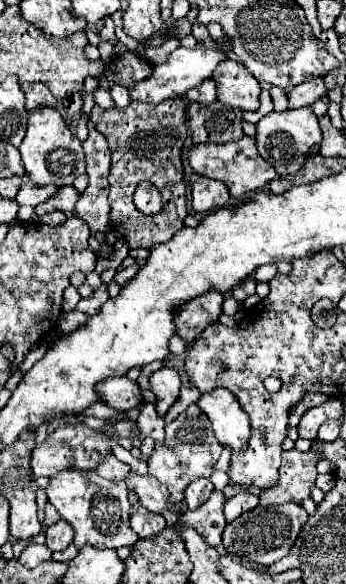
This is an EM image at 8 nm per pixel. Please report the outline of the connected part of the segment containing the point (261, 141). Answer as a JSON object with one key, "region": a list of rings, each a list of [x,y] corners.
{"region":[[[310,107],[302,109],[286,109],[282,113],[270,113],[262,121],[256,123],[256,145],[260,155],[278,171],[278,175],[296,175],[304,165],[306,157],[316,149],[320,149],[322,131],[318,125],[318,117]]]}

